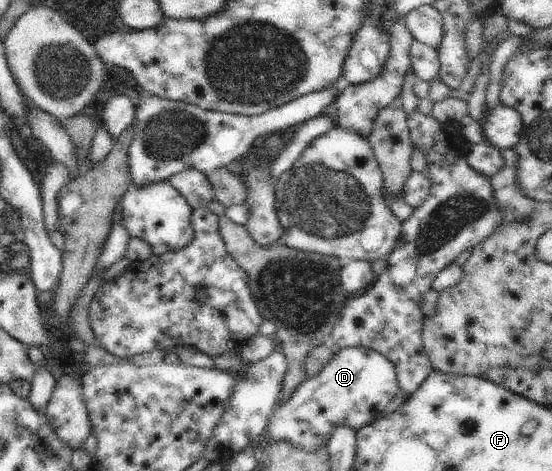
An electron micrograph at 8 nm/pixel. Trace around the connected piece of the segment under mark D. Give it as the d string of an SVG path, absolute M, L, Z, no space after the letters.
M361 346L340 349L319 375L307 378L291 399L276 407L265 431L251 441L245 451L254 454L257 446L264 448L267 443L279 441L289 441L305 451L317 451L321 445L327 445L331 433L339 425L361 430L374 423L396 395L397 375L391 361L381 353Z

